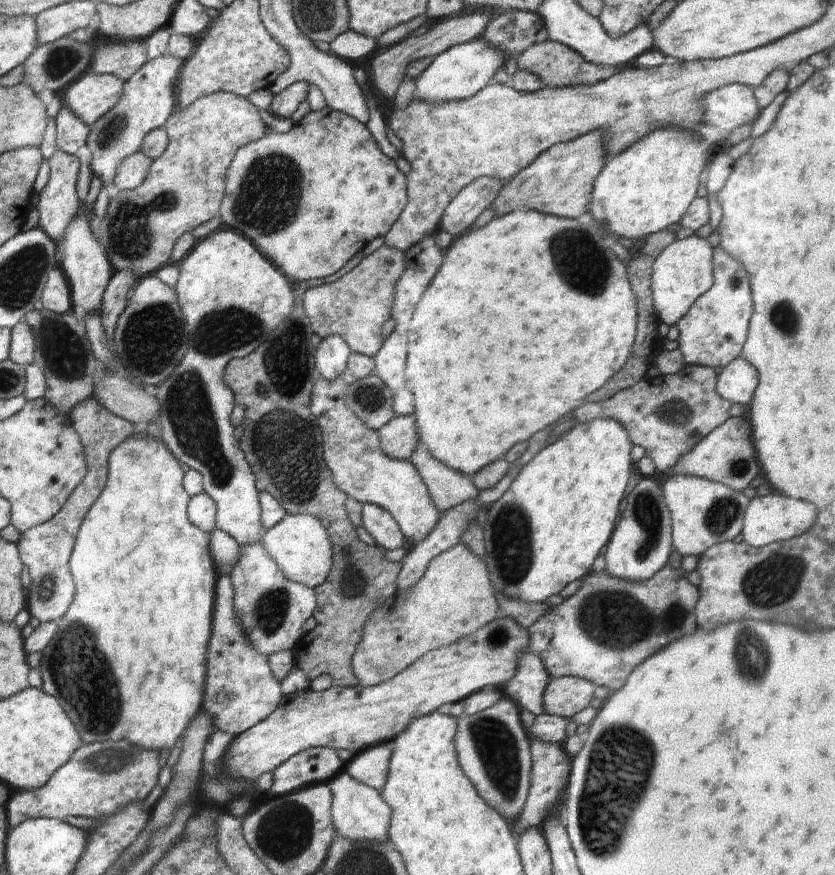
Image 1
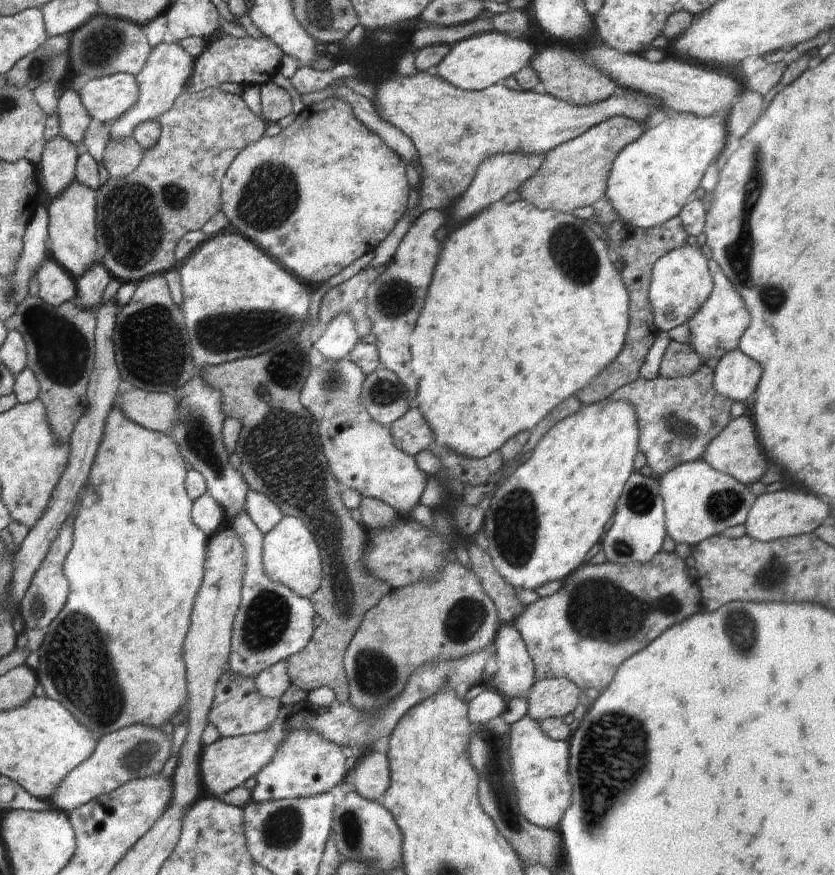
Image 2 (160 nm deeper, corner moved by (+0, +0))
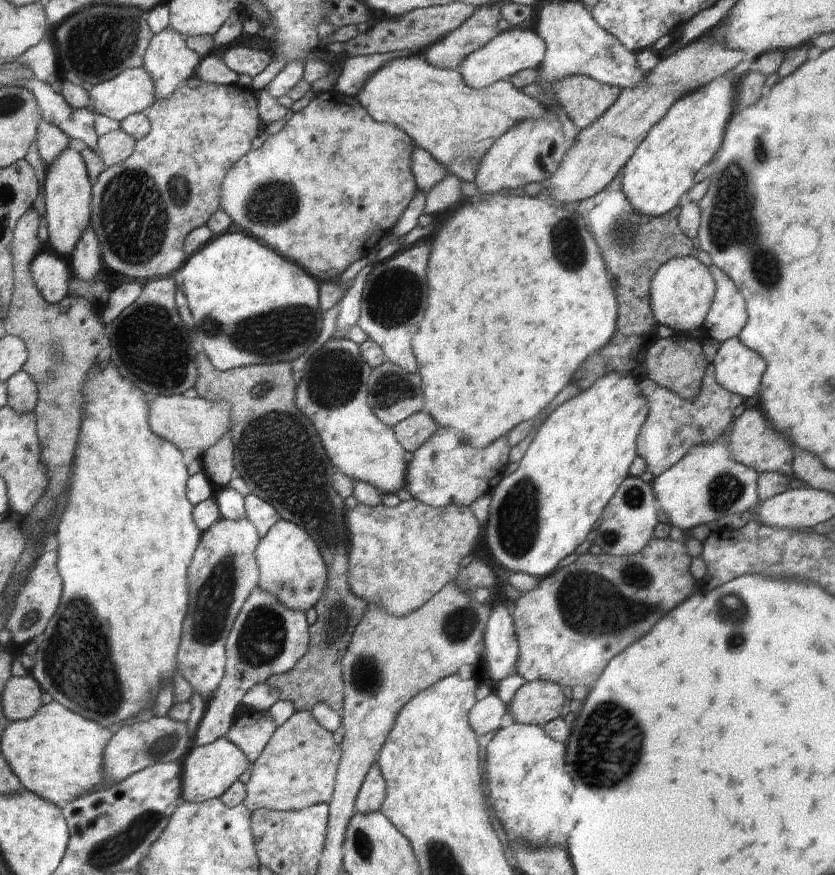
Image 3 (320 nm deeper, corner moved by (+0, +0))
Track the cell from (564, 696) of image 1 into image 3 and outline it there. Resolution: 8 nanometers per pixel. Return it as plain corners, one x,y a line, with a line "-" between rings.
543,680
528,681
516,690
506,705
509,721
543,726
560,717
566,697
560,685

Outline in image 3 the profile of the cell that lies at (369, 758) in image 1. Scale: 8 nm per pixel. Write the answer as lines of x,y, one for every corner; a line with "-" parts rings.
376,763
372,764
370,770
366,773
361,789
357,794
355,807
358,813
366,814
379,811
387,786

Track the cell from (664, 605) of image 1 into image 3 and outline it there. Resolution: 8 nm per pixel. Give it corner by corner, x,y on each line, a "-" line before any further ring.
652,536
636,554
584,553
571,564
558,567
539,579
536,588
522,593
514,601
511,617
519,644
515,672
526,682
543,680
559,684
562,688
587,686
590,689
614,656
644,636
661,616
667,615
696,591
696,580
690,573
691,558
682,540

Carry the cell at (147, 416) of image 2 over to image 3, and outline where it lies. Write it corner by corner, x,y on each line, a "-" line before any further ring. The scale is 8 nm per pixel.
160,395
150,397
149,420
151,428
164,440
175,444
180,450
194,448
203,457
204,453
218,443
231,430
231,402
226,399
209,401
200,396

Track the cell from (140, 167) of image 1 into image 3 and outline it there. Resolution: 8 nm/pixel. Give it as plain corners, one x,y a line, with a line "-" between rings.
121,128
110,131
97,138
95,151
102,157
105,168
120,164
134,150
136,139

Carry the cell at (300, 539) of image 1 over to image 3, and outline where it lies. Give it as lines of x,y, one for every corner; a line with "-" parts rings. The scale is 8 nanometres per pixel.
282,518
263,536
255,550
255,559
259,570
259,587
271,593
293,611
304,614
323,596
329,577
314,539
297,524

